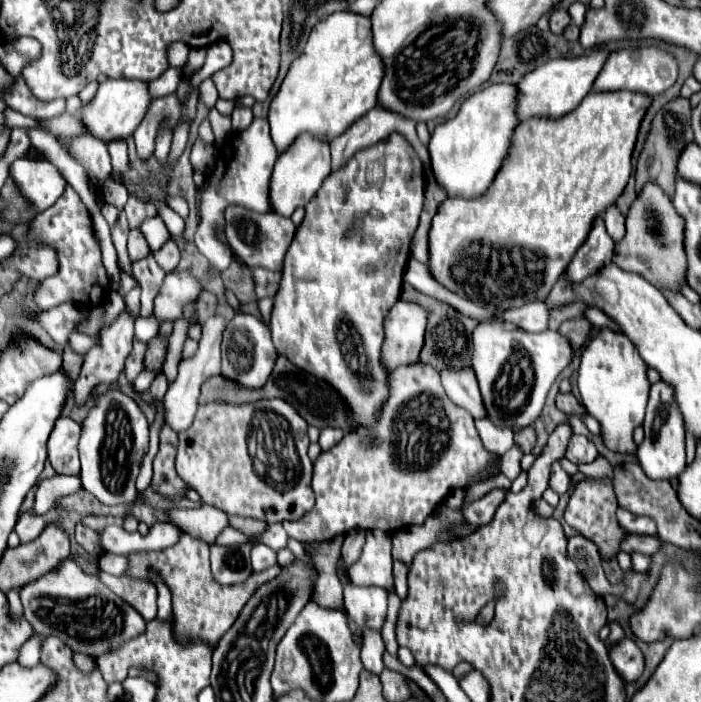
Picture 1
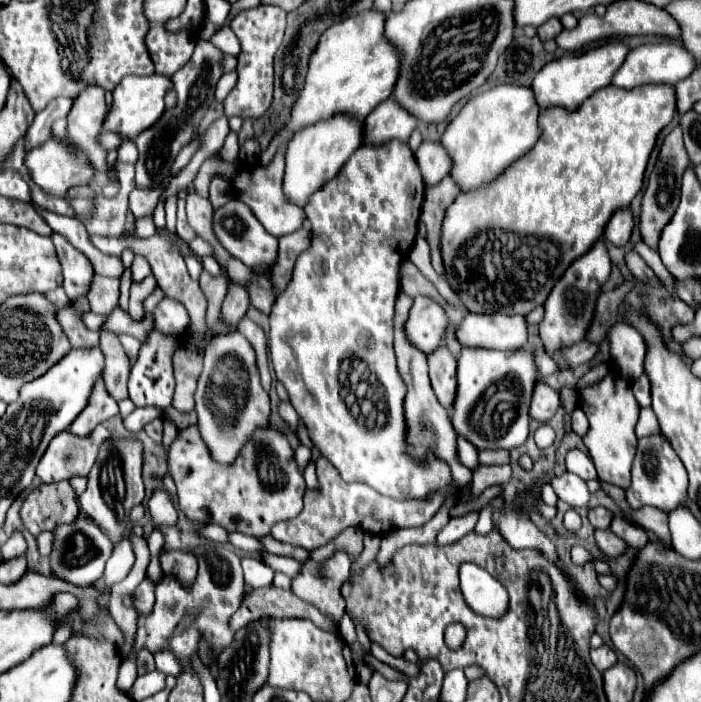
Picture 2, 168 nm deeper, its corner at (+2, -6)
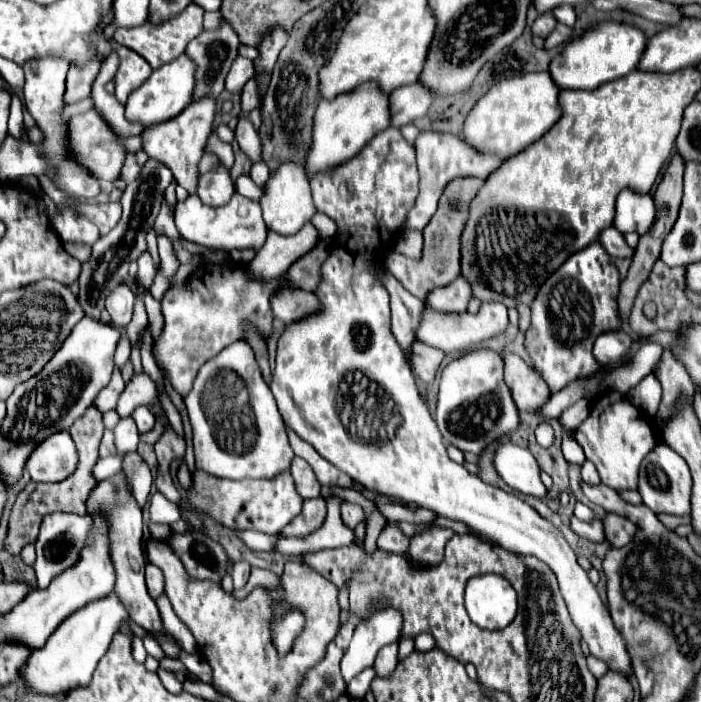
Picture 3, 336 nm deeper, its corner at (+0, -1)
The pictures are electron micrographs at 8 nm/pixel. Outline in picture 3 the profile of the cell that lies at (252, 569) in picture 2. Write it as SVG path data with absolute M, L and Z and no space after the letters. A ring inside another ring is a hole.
M235 562L233 566L233 588L243 588L249 580L251 566L247 562Z

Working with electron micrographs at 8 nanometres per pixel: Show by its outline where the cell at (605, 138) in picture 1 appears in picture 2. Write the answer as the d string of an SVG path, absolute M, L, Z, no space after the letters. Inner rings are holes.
M607 85L595 91L575 111L547 109L539 115L541 137L535 147L515 161L491 185L461 193L445 211L441 229L441 255L445 279L471 313L521 313L543 305L563 271L585 255L603 235L603 227L615 209L629 207L643 183L645 165L657 133L669 125L675 113L675 89L647 85L617 89Z

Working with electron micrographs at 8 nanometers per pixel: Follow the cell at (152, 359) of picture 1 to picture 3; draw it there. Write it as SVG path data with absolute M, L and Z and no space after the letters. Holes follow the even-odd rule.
M143 372L127 382L127 388L115 406L115 412L119 414L119 418L127 418L133 412L133 406L147 406L147 404L159 404L159 400L155 384Z

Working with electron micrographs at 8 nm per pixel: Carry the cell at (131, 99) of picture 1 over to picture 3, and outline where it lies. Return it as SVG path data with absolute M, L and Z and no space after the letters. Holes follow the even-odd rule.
M181 54L177 60L153 70L151 78L129 96L127 106L125 106L125 118L129 122L141 122L145 126L151 126L151 124L167 122L179 116L193 98L195 72L197 72L197 64L187 54Z

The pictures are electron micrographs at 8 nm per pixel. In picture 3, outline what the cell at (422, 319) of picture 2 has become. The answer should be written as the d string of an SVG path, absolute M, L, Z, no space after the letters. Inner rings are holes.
M459 276L449 286L431 290L425 304L433 306L433 310L437 312L465 312L471 298L473 298L471 284L467 282L467 278Z

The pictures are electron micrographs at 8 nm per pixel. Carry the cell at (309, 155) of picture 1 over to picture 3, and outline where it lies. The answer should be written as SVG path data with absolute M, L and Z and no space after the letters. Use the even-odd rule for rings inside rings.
M365 82L365 86L357 86L349 94L339 94L333 100L321 100L315 124L313 124L313 150L309 150L307 160L307 176L313 176L315 170L327 170L337 166L337 162L345 162L357 154L373 134L389 128L389 94L385 94L377 82Z

